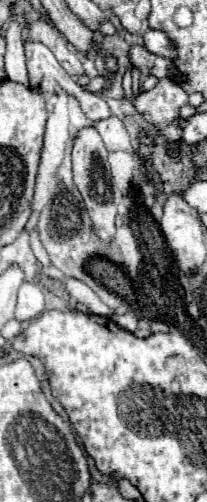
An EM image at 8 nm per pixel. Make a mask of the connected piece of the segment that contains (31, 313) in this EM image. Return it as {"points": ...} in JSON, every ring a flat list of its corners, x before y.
{"points":[[24,282,18,290,18,304,16,304,16,320,28,322,44,312,44,294,34,282]]}

